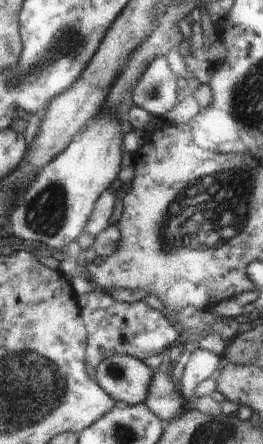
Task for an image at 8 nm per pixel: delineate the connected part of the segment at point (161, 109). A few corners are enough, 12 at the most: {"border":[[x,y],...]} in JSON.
{"border":[[166,57],[139,76],[133,102],[154,117],[177,104],[177,76]]}

